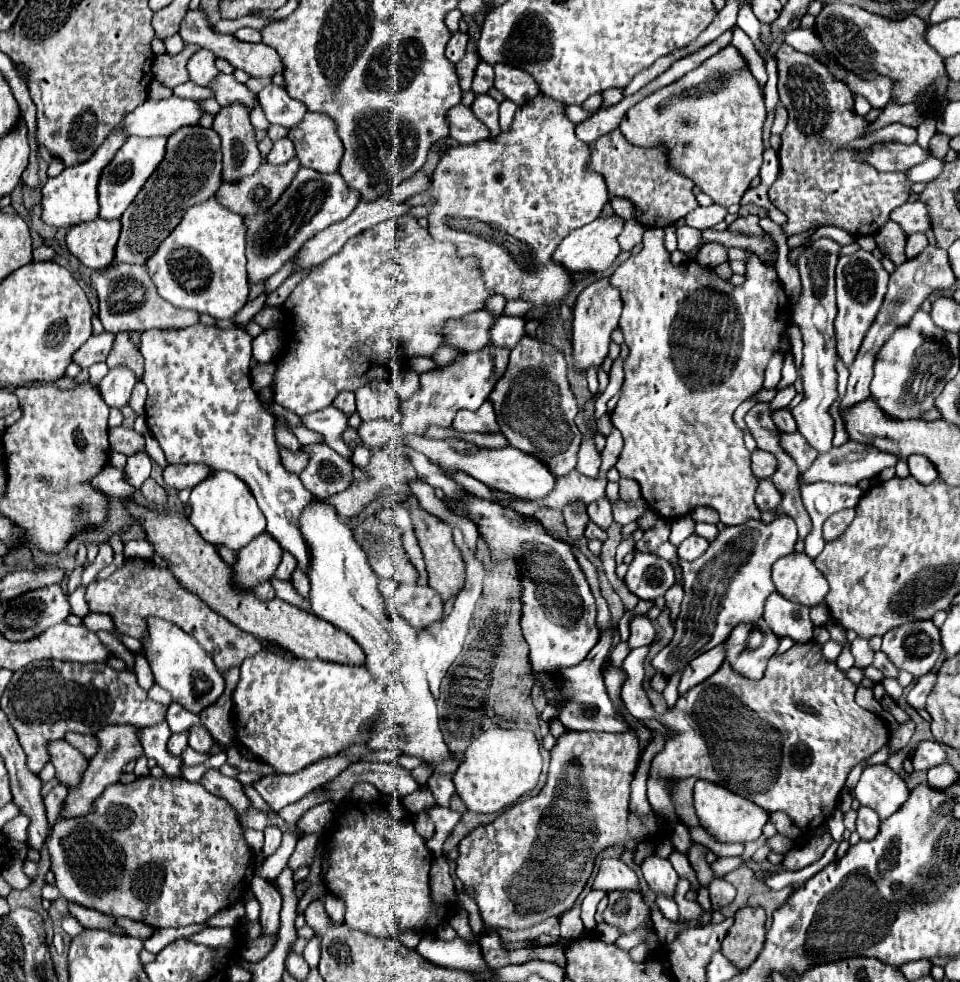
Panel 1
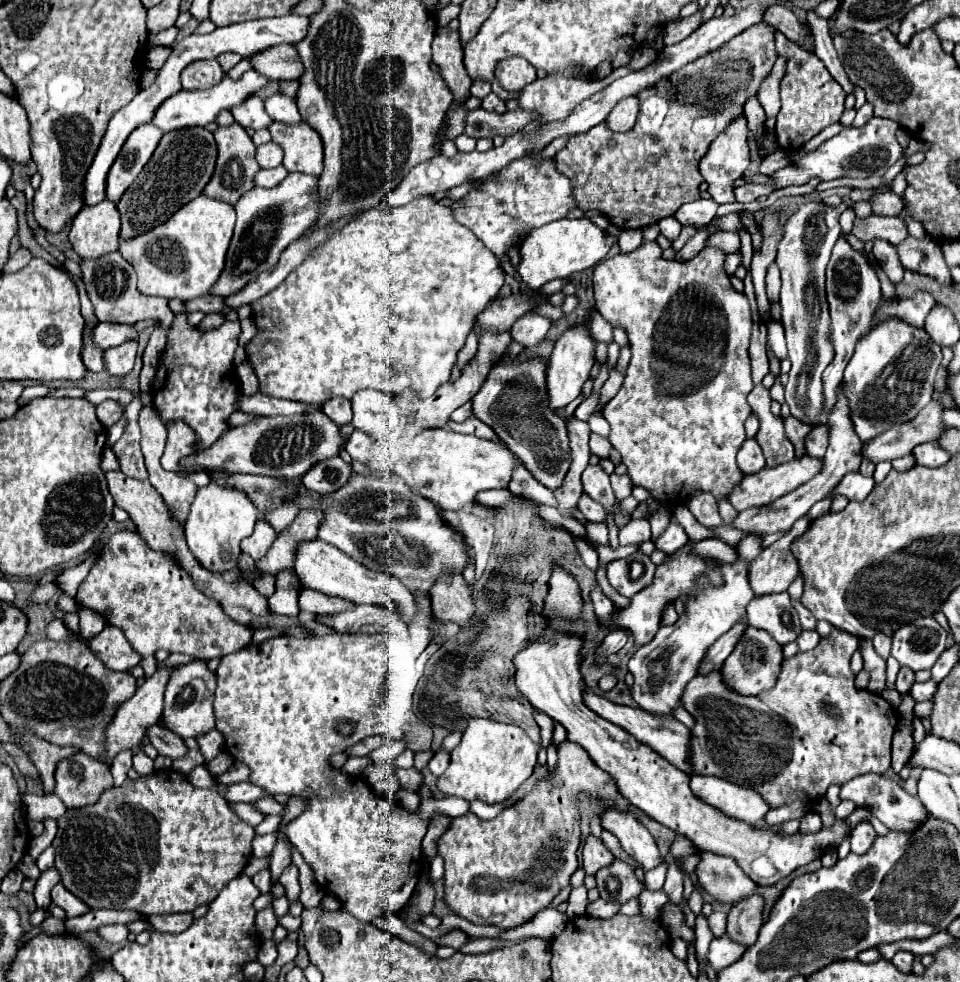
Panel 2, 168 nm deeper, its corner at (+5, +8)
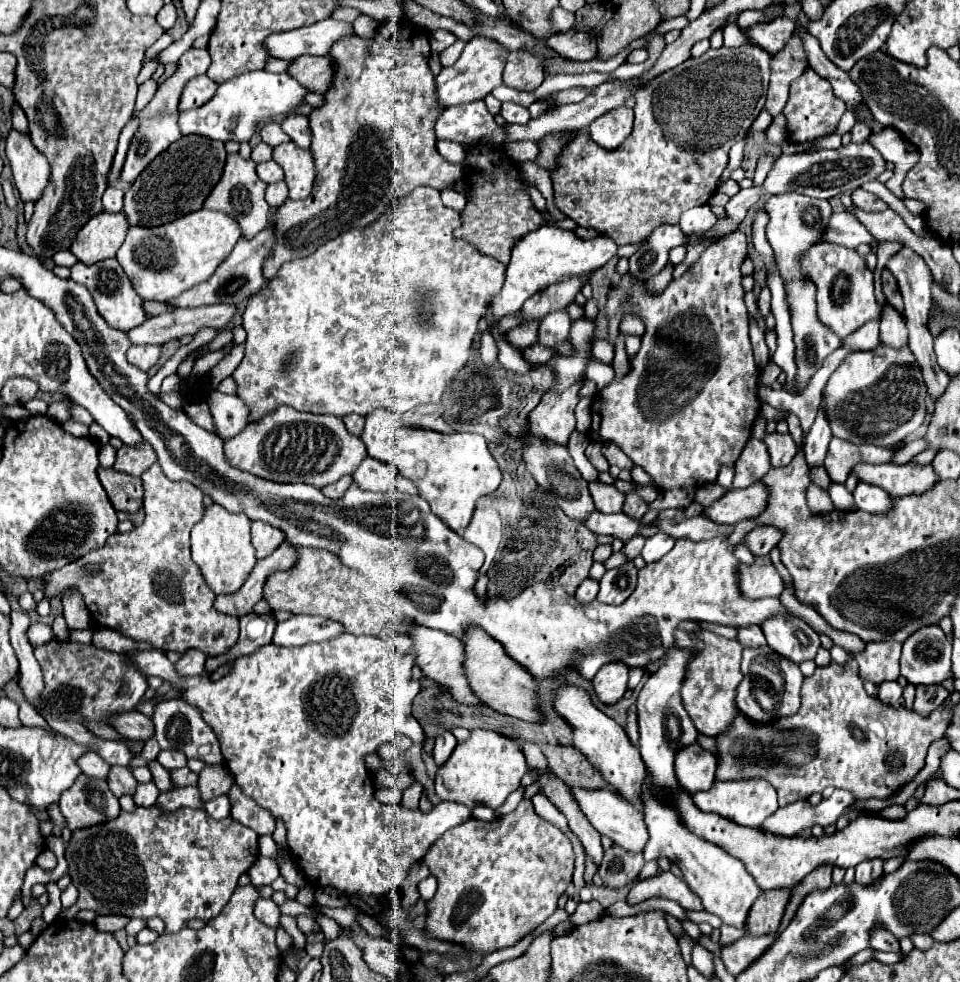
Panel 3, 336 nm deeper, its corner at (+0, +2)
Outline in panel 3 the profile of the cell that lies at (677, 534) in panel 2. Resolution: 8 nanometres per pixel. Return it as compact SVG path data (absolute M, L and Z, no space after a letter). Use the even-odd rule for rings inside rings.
M655 534L653 538L647 538L643 550L641 550L641 558L645 562L657 562L665 552L669 552L673 548L673 538L669 538L667 534Z

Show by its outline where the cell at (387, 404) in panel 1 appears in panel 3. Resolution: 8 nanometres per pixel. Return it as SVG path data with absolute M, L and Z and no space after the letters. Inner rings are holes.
M375 410L365 416L365 428L361 440L367 446L371 458L393 464L395 432L401 428L401 418L391 410Z

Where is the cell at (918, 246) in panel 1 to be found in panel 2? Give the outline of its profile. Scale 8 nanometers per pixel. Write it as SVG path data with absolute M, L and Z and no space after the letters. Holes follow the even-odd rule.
M868 216L868 218L856 218L854 220L854 236L862 242L882 238L898 246L904 242L910 234L906 228L906 222L902 218L884 218L884 216Z

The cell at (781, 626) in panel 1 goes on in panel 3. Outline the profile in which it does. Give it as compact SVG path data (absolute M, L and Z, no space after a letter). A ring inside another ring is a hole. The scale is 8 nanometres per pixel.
M771 618L761 628L769 648L795 664L813 660L821 646L819 634L799 618Z

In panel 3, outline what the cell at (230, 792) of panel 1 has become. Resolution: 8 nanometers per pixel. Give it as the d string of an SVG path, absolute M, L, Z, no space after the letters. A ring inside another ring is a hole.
M129 710L129 712L119 712L109 716L109 724L123 736L129 740L139 740L145 742L151 734L153 734L153 720L137 710Z

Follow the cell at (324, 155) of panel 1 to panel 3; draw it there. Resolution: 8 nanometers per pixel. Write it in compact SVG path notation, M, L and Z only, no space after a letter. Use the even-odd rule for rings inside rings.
M285 142L273 150L273 160L285 172L285 184L289 186L291 200L303 200L313 186L315 166L311 150L301 150L293 142Z

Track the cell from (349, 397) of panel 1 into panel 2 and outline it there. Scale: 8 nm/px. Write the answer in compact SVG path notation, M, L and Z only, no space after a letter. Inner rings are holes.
M330 398L322 404L322 412L328 414L328 418L336 424L350 424L352 420L352 408L350 408L350 400L346 398Z

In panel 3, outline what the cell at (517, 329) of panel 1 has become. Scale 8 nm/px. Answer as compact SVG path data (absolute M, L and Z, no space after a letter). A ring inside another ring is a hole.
M557 310L541 320L539 326L539 342L543 346L553 348L559 342L565 342L569 338L569 328L571 328L571 318L567 310Z

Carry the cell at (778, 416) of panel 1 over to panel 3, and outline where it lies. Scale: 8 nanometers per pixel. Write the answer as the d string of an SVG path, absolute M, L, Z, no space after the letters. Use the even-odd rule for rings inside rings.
M819 468L819 470L811 470L811 482L817 484L819 488L827 490L829 484L831 484L831 478L829 478L829 474L827 474L825 468Z

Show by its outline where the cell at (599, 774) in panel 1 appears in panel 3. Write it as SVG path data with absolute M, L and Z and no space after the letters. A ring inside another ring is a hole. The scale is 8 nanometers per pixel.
M521 800L511 814L497 816L491 822L471 818L447 830L425 854L425 864L431 876L437 878L437 892L427 902L425 934L435 940L459 944L469 952L491 954L499 948L515 946L557 910L557 900L573 878L575 852L559 828L539 818L529 800Z

